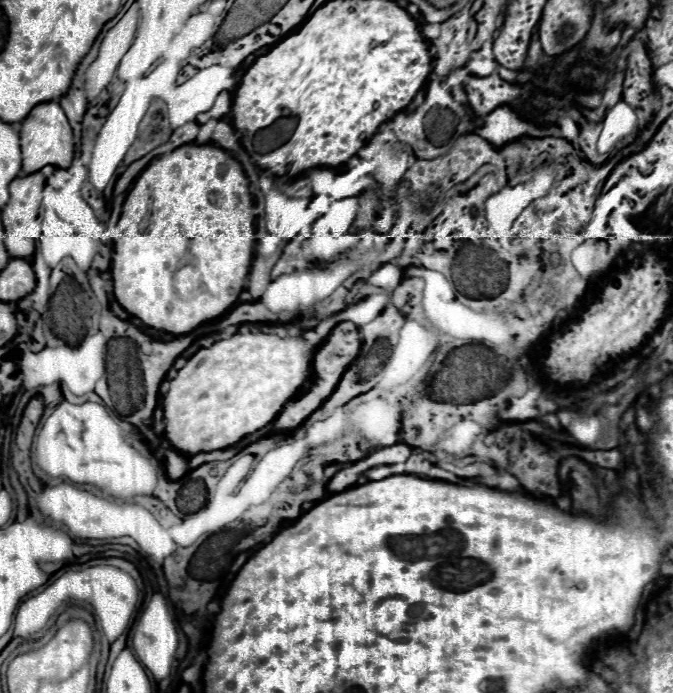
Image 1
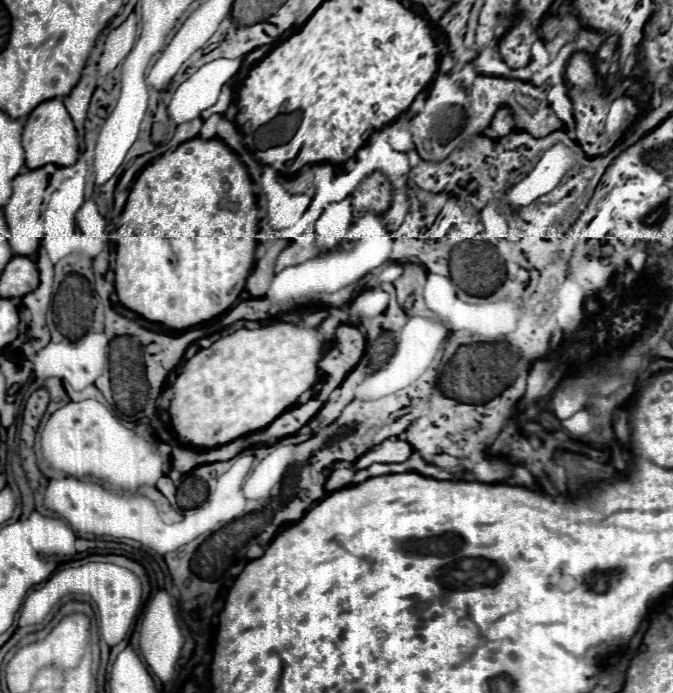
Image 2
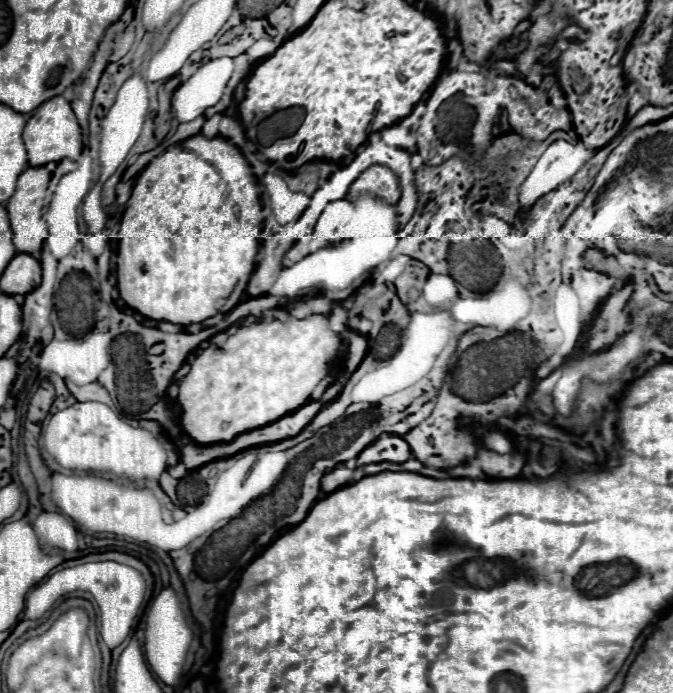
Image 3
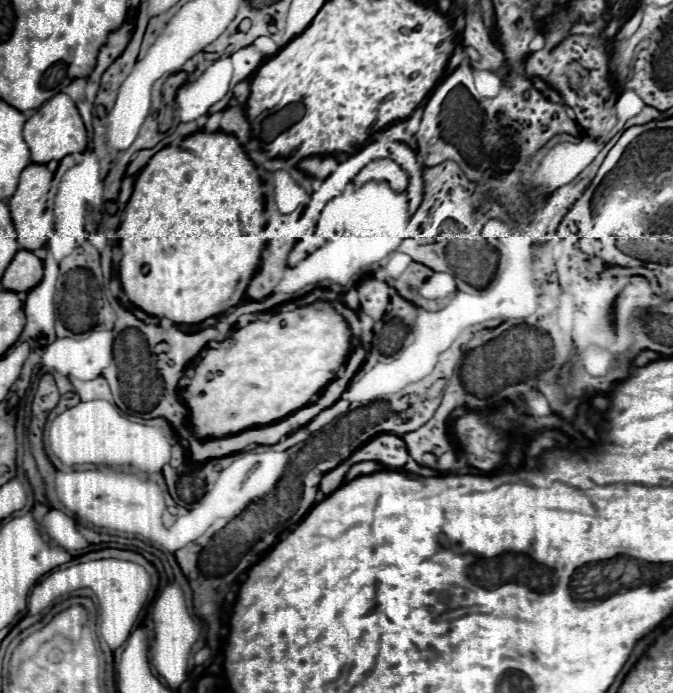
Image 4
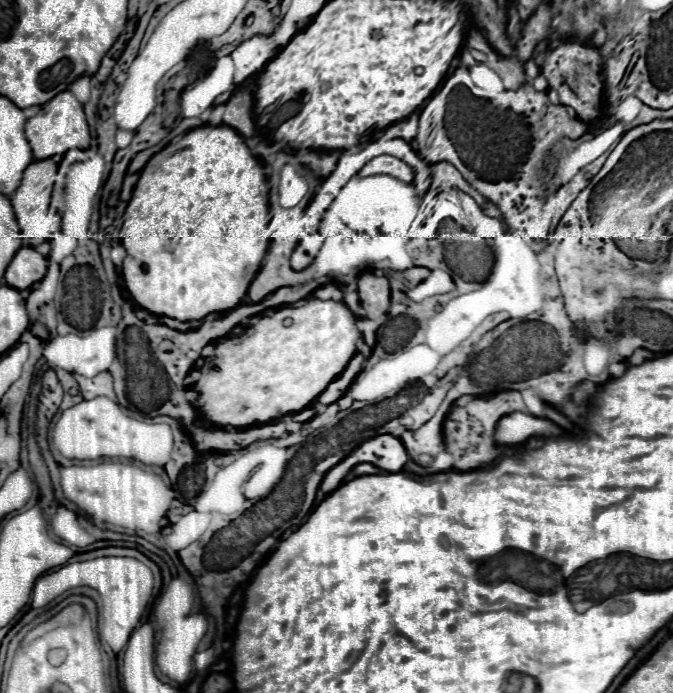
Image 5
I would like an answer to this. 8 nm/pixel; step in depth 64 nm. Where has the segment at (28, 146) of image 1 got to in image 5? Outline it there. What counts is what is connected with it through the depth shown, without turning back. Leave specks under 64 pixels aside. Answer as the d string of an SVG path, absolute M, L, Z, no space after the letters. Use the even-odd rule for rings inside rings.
M60 92L50 102L42 104L42 110L26 122L26 138L32 146L34 160L62 156L74 148L86 150L90 146L90 130L86 124L82 104L70 92Z

